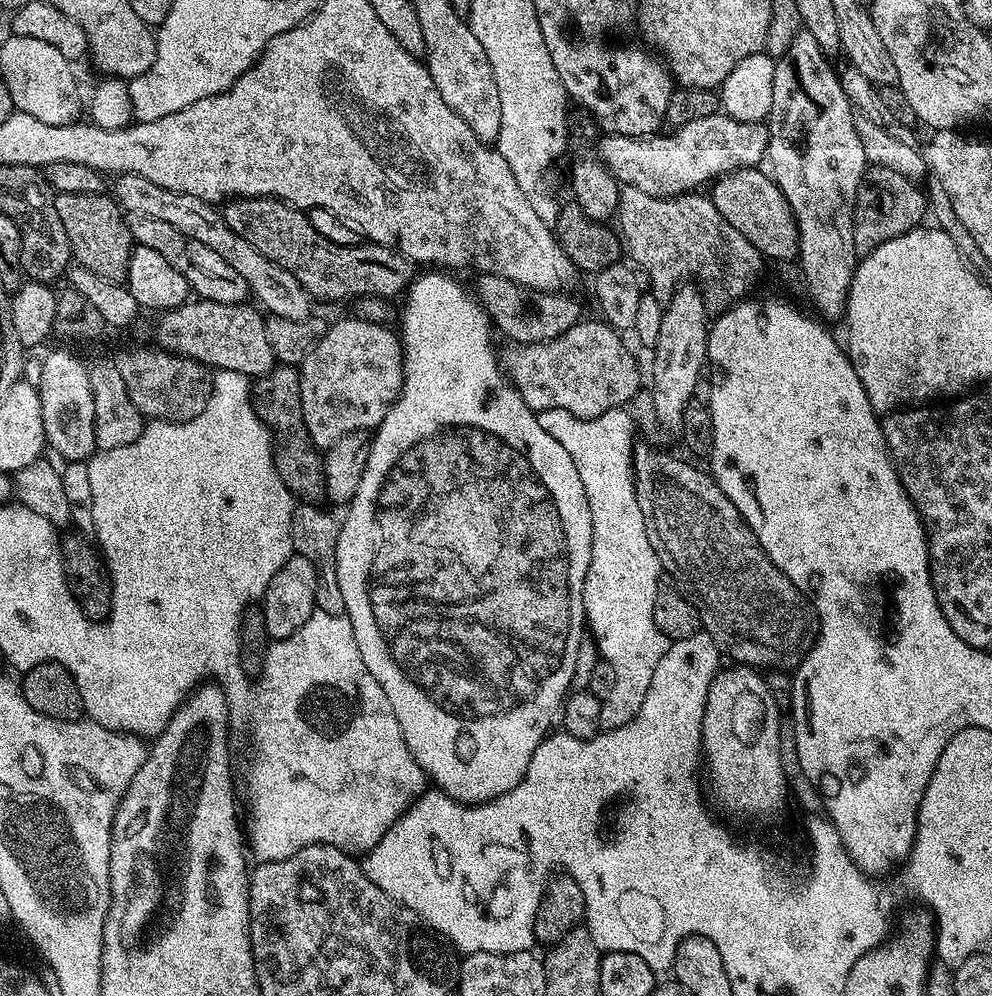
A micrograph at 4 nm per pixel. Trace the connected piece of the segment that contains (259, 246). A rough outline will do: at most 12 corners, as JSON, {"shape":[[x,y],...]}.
{"shape":[[229,199],[238,238],[317,301],[392,298],[418,272],[385,244],[322,238],[301,209]]}

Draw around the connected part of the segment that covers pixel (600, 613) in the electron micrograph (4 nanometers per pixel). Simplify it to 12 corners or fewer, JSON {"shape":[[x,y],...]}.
{"shape":[[539,413],[592,523],[584,619],[631,718],[670,640],[632,420]]}

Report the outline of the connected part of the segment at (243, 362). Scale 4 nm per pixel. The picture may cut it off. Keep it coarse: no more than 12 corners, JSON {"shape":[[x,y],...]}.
{"shape":[[192,298],[155,343],[212,370],[265,376],[277,363],[251,303]]}

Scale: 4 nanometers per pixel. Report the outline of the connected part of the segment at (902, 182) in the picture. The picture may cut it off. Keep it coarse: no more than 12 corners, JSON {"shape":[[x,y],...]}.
{"shape":[[875,164],[856,191],[857,253],[921,227],[924,192]]}

